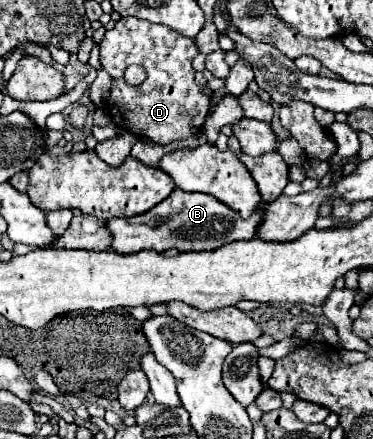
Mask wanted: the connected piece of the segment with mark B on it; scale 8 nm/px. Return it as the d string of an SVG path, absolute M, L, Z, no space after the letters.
M175 188L171 196L153 206L149 212L133 218L111 218L107 220L107 228L111 228L113 234L113 250L119 254L135 254L141 250L165 252L167 248L177 248L179 252L193 252L219 248L235 240L251 240L255 238L261 222L263 204L249 218L241 218L235 210L209 194L183 192L181 188Z

